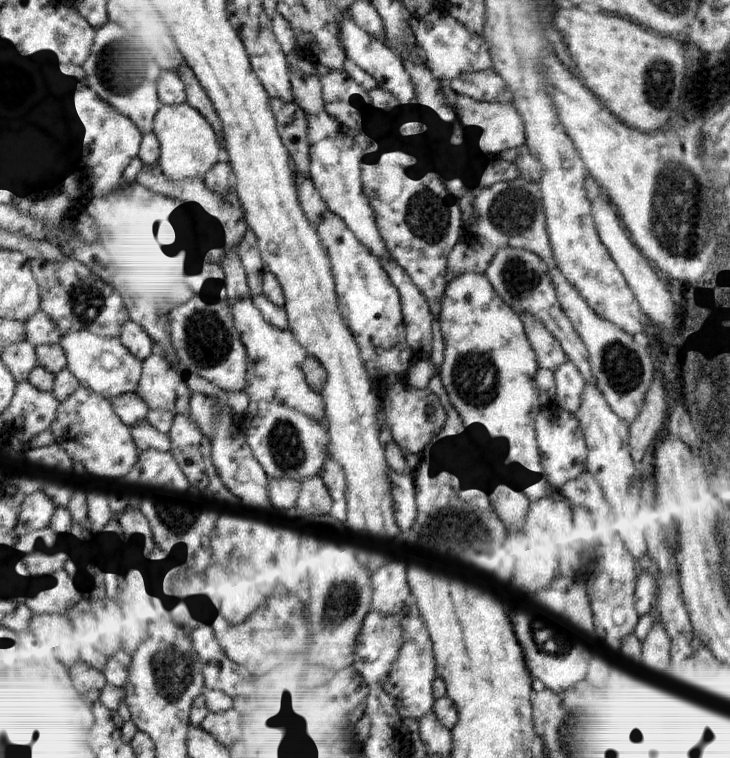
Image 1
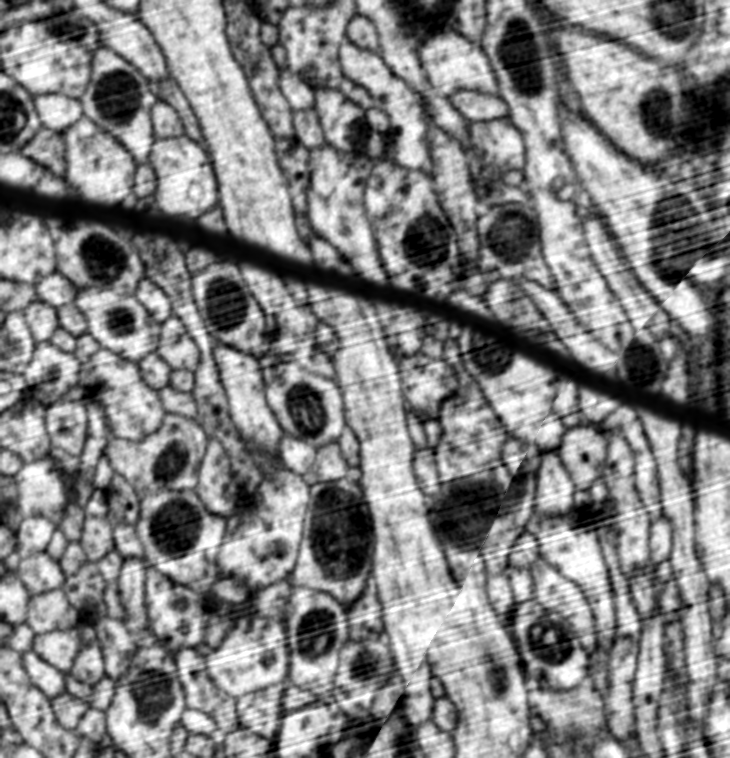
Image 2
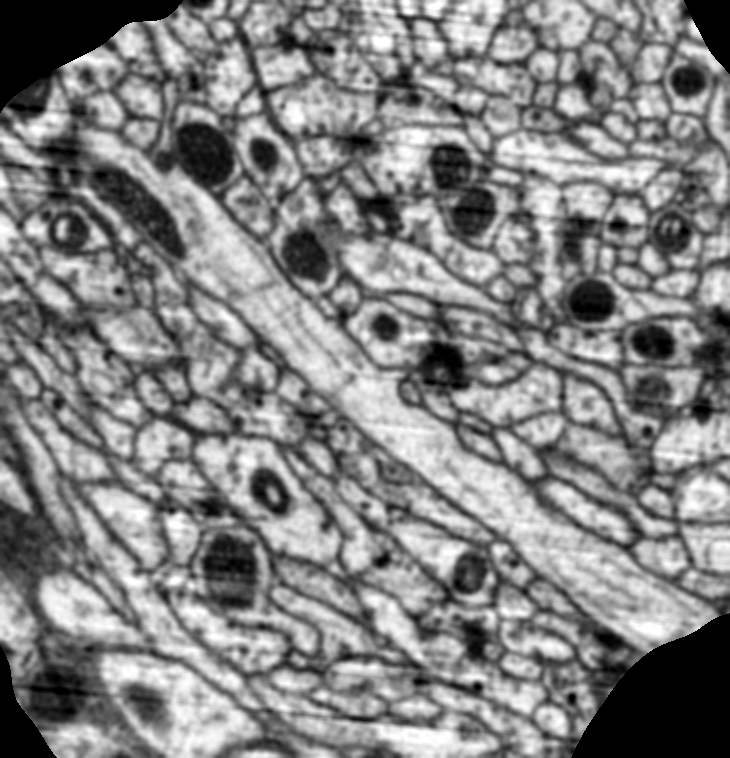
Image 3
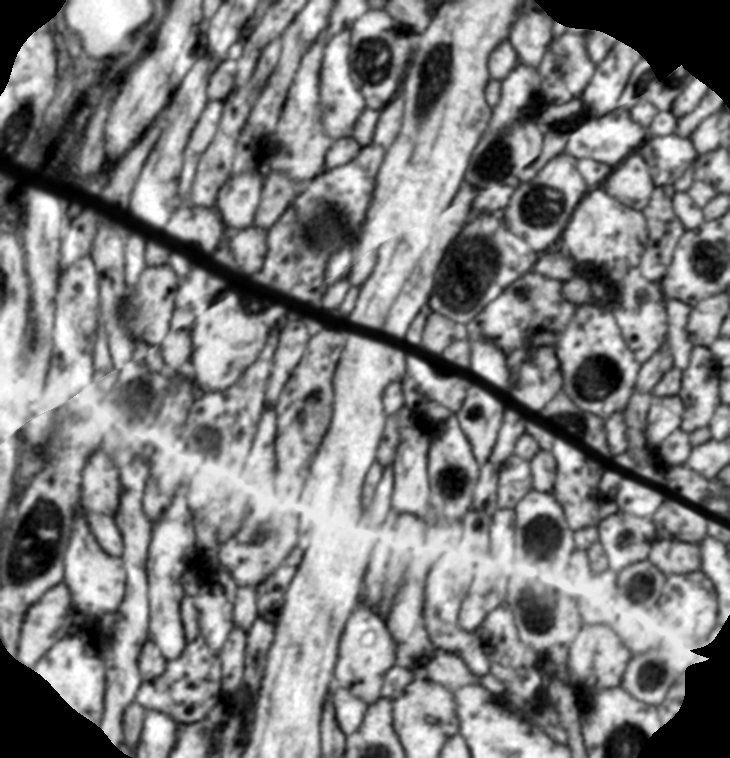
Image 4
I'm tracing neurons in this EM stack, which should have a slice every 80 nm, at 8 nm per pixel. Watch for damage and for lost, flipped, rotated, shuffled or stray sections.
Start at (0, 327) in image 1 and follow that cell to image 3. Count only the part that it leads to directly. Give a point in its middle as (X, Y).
(716, 246)

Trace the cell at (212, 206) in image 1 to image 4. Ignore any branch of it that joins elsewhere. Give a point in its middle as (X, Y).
(414, 649)

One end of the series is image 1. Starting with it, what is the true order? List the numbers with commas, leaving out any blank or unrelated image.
1, 2, 4, 3

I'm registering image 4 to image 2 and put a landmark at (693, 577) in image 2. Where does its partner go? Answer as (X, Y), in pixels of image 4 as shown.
(225, 27)

